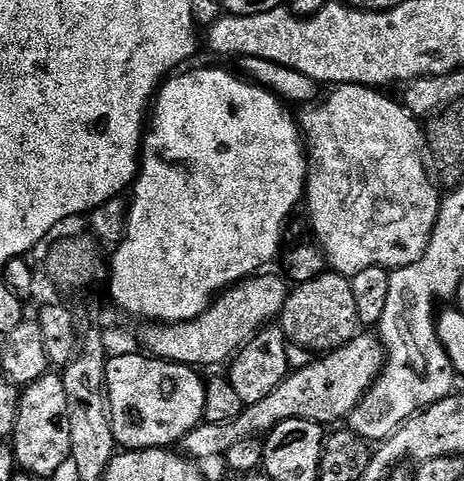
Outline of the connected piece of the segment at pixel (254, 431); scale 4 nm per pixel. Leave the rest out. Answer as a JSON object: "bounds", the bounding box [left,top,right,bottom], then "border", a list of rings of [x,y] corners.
{"bounds":[181,333,386,461],"border":[[[359,333],[343,347],[315,358],[318,359],[315,363],[310,363],[307,367],[300,368],[299,371],[298,368],[291,370],[290,374],[286,376],[286,380],[270,396],[264,397],[264,401],[256,401],[256,405],[243,407],[240,417],[219,423],[207,423],[205,421],[199,423],[182,439],[181,454],[195,461],[203,461],[202,459],[221,460],[228,453],[228,449],[232,449],[232,445],[237,445],[240,441],[265,437],[269,435],[273,427],[289,419],[307,419],[323,425],[338,423],[341,419],[343,422],[350,416],[352,409],[356,409],[356,405],[360,405],[362,398],[382,374],[382,369],[386,366],[386,356],[386,350],[382,348],[381,338],[377,334]]]}

